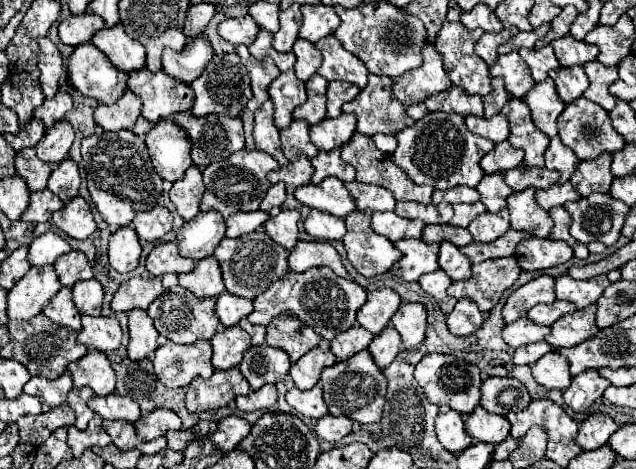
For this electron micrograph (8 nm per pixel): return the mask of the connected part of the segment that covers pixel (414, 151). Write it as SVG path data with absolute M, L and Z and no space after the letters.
M444 111L424 115L412 127L398 133L396 139L398 149L392 153L392 161L396 161L414 183L430 185L434 189L450 189L456 185L476 187L484 177L480 159L494 149L492 141L476 137L466 129L462 115Z

